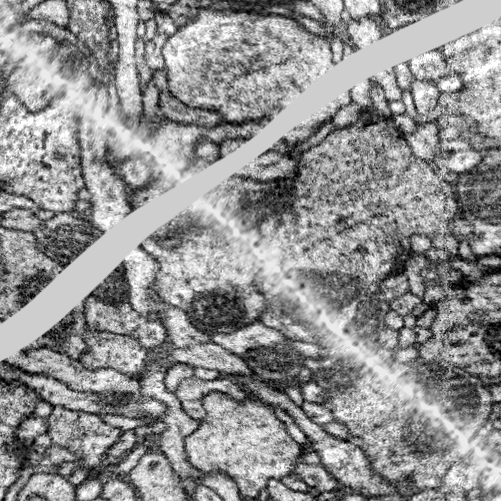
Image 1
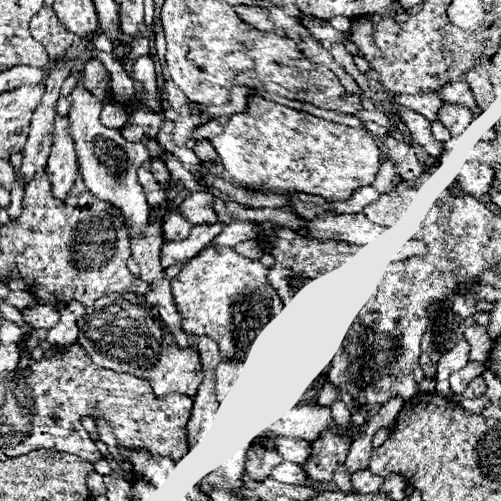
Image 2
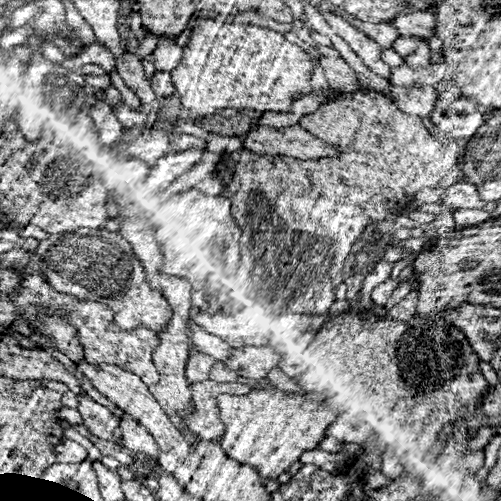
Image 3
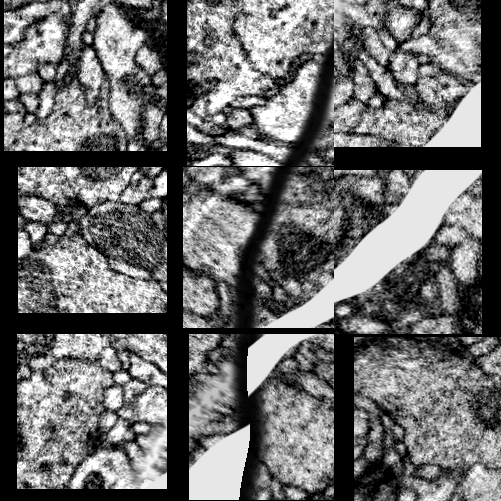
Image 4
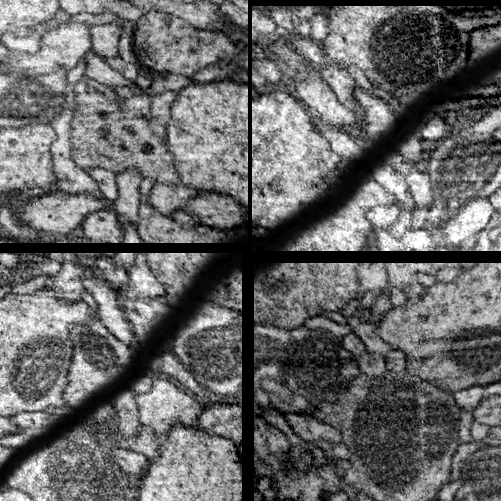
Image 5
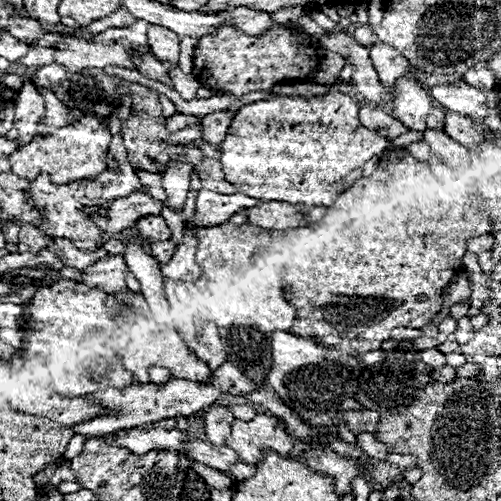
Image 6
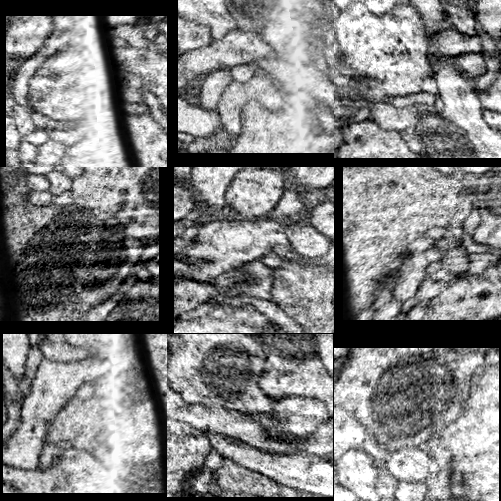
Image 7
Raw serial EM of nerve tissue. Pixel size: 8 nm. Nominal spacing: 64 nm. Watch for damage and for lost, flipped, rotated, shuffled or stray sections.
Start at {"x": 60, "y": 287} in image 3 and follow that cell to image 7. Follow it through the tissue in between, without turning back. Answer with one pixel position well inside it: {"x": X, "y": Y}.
{"x": 444, "y": 145}

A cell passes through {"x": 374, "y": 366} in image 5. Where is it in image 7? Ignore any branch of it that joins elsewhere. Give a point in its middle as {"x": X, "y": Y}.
{"x": 42, "y": 199}

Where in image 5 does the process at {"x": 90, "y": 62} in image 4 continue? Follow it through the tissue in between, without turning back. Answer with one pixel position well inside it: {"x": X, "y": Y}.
{"x": 20, "y": 158}

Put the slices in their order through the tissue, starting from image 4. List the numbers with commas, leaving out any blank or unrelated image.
4, 2, 3, 1, 7, 6, 5

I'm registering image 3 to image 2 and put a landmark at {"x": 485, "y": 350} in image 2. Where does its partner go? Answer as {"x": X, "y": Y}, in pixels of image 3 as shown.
{"x": 409, "y": 258}

